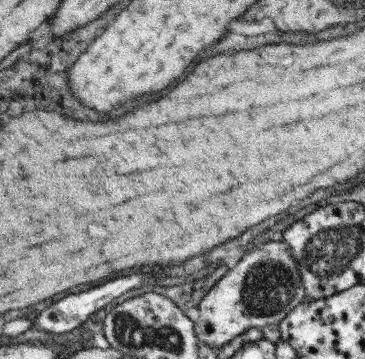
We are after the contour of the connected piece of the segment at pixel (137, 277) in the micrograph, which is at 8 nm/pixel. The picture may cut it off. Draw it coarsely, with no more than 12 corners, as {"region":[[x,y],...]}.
{"region":[[131,274],[65,296],[33,326],[63,334],[121,296],[151,284],[155,274]]}

